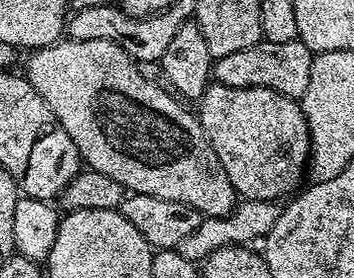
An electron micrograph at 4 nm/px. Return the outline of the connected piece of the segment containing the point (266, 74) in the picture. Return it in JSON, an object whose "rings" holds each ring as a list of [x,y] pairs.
{"rings":[[[263,39],[256,46],[248,46],[248,50],[236,50],[232,54],[217,57],[212,64],[212,80],[224,86],[276,90],[301,101],[304,90],[308,90],[308,78],[312,78],[314,57],[315,53],[304,46],[302,40],[268,42]]]}

